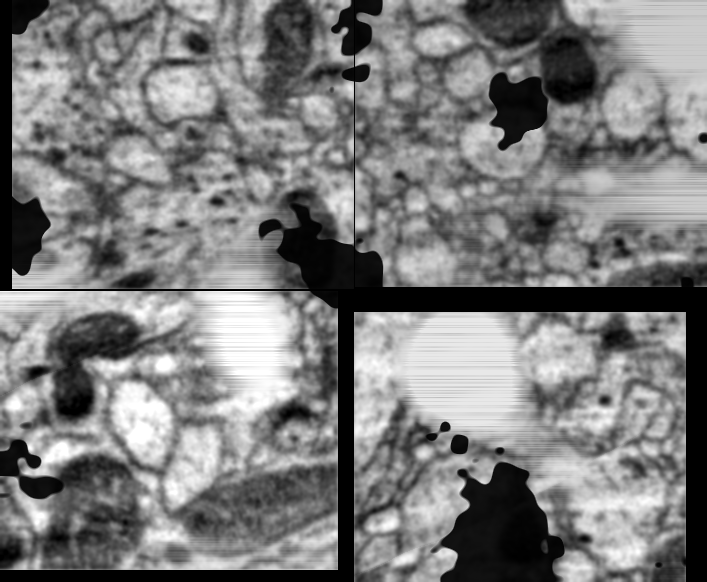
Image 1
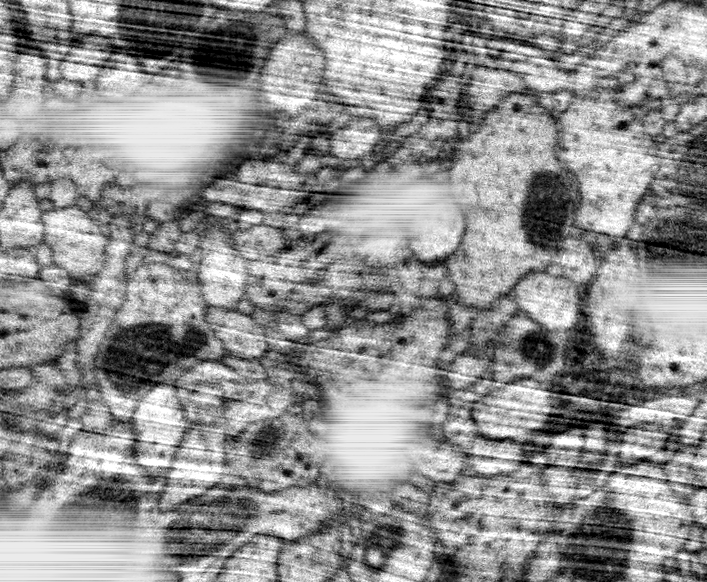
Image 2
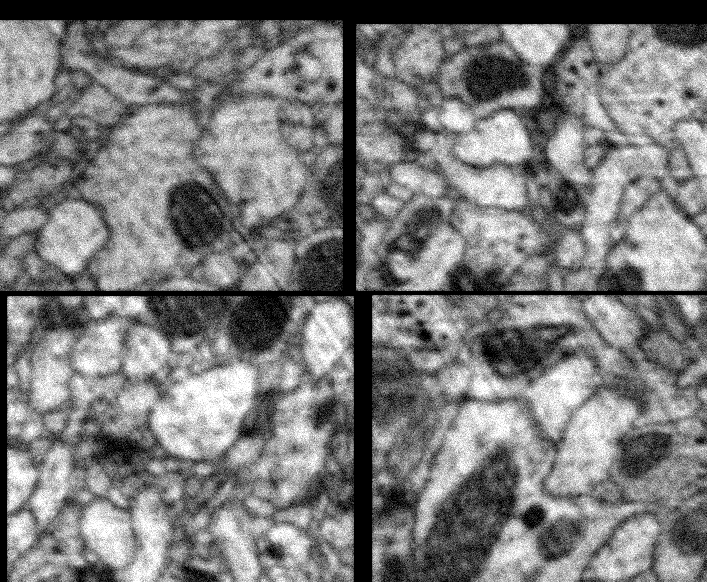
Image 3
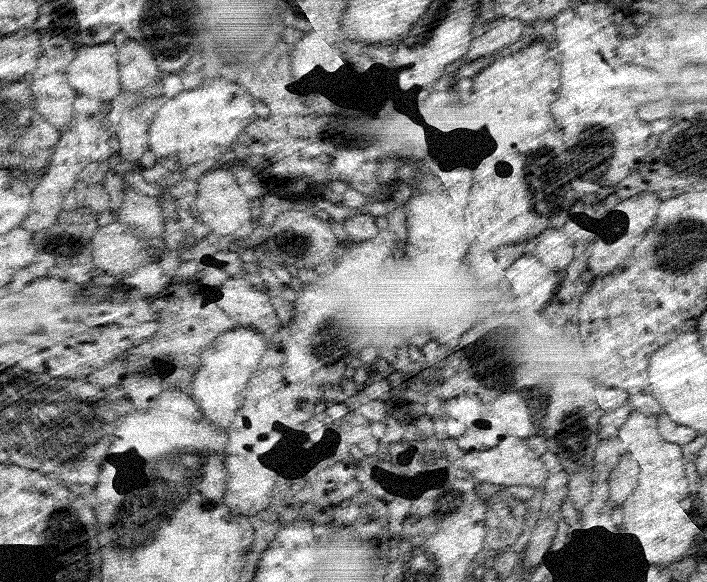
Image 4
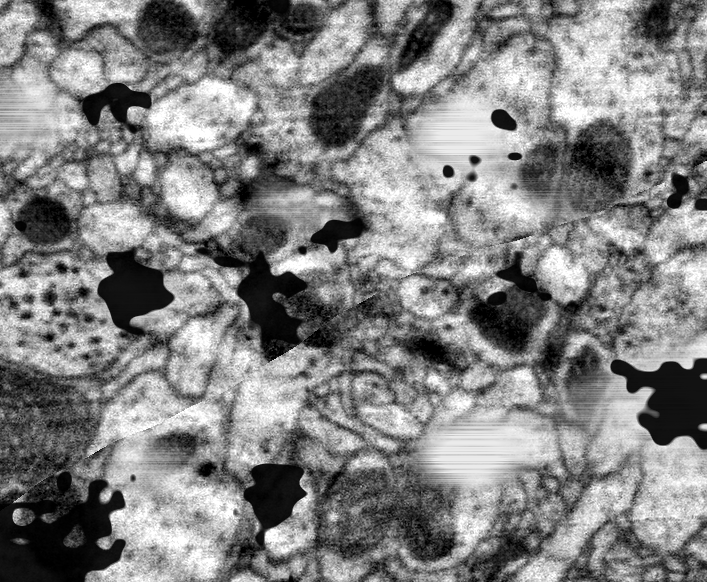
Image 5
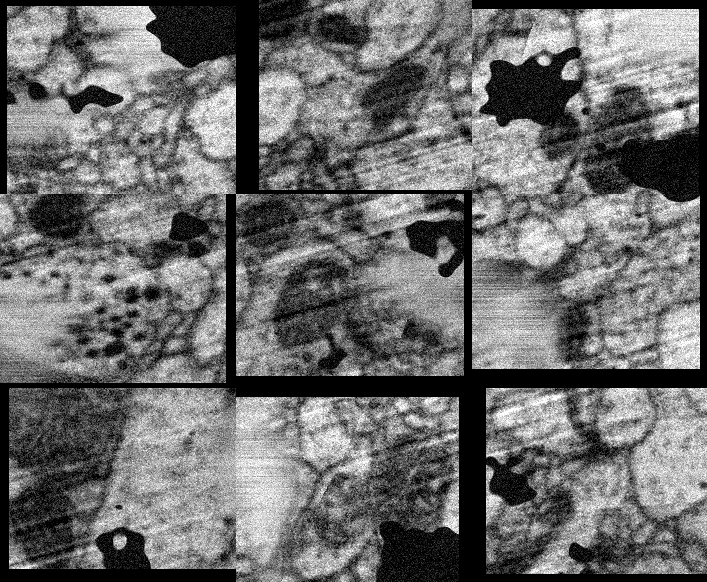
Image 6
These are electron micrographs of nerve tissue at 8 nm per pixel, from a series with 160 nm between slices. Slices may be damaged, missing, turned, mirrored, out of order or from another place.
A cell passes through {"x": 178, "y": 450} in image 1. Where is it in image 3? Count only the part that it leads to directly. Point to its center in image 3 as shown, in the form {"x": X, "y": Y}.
{"x": 585, "y": 454}

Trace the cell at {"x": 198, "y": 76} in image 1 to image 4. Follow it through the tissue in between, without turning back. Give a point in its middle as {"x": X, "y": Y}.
{"x": 509, "y": 416}

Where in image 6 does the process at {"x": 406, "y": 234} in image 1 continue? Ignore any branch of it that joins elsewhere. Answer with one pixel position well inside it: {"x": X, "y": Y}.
{"x": 146, "y": 219}

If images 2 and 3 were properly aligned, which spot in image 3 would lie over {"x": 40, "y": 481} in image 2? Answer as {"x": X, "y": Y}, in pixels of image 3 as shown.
{"x": 414, "y": 480}

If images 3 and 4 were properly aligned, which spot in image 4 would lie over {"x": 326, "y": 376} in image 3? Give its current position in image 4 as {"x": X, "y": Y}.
{"x": 315, "y": 109}

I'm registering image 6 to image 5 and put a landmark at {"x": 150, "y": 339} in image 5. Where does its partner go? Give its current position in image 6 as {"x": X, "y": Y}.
{"x": 151, "y": 339}

